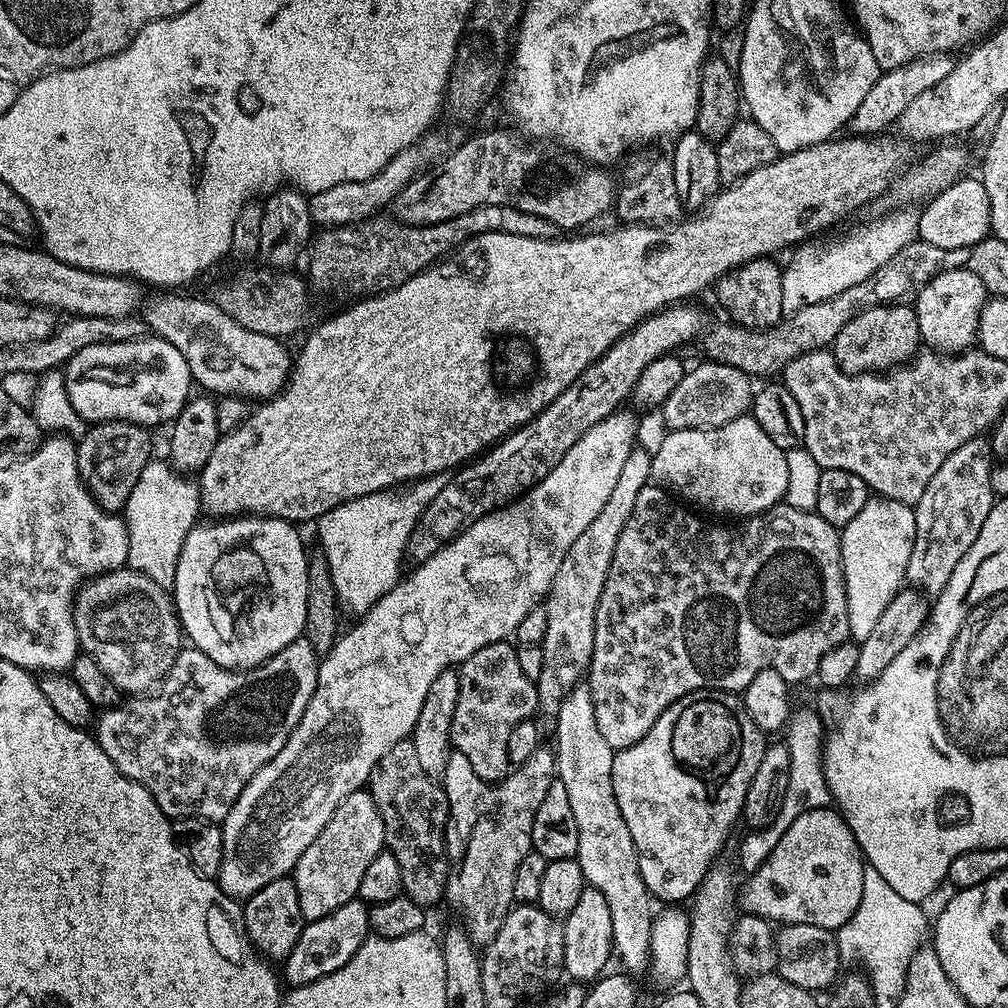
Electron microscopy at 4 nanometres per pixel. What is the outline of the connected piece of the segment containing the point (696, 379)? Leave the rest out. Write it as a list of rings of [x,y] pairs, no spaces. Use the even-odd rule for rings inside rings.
[[[718,362],[720,364],[700,364],[697,368],[689,367],[684,373],[682,382],[666,397],[662,405],[664,411],[665,429],[675,430],[677,428],[717,428],[734,418],[745,415],[751,409],[754,387],[753,377],[743,372],[740,368],[729,362]]]

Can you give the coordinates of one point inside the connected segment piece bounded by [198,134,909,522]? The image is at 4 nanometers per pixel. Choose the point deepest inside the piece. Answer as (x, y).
(409, 383)

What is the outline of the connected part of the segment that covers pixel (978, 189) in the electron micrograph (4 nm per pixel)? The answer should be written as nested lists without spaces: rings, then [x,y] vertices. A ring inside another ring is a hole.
[[[968,179],[955,180],[951,186],[937,192],[923,205],[925,208],[918,212],[916,222],[916,235],[919,239],[930,242],[930,246],[942,246],[946,250],[954,250],[954,246],[972,249],[979,240],[989,235],[992,219],[986,186],[983,179]]]

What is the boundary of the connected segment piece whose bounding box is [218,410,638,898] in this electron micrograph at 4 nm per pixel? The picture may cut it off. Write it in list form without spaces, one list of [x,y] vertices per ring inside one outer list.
[[[624,411],[611,412],[605,420],[590,426],[590,430],[586,430],[586,434],[582,434],[582,438],[578,438],[578,442],[574,442],[574,446],[570,446],[566,458],[562,458],[562,462],[558,462],[558,466],[554,466],[554,470],[550,470],[550,474],[546,474],[546,478],[536,481],[523,495],[523,498],[517,499],[511,506],[497,507],[495,511],[484,516],[481,520],[475,520],[456,539],[449,544],[443,544],[430,558],[417,563],[416,569],[409,576],[407,573],[400,579],[369,612],[365,612],[355,621],[356,625],[348,633],[345,631],[337,639],[336,645],[320,660],[316,689],[306,706],[304,717],[300,719],[296,729],[288,736],[286,746],[282,746],[282,750],[278,750],[274,759],[266,762],[266,766],[262,766],[262,770],[258,770],[258,774],[254,774],[254,778],[248,780],[242,794],[236,799],[234,806],[222,821],[224,837],[222,838],[222,866],[220,867],[218,883],[227,896],[247,898],[253,896],[258,890],[262,890],[262,886],[266,886],[266,882],[274,882],[278,878],[288,876],[295,869],[298,858],[302,858],[306,846],[310,846],[310,842],[314,842],[314,838],[318,838],[318,834],[322,834],[326,822],[330,822],[334,810],[338,810],[340,803],[347,796],[361,791],[367,785],[374,766],[382,758],[382,754],[386,754],[386,750],[390,750],[398,742],[409,739],[415,733],[416,724],[425,715],[424,703],[432,696],[434,678],[438,678],[438,674],[442,674],[442,670],[463,665],[464,661],[469,660],[475,652],[482,650],[486,645],[499,640],[508,640],[515,633],[522,618],[526,618],[526,614],[530,614],[532,607],[547,597],[550,586],[558,574],[558,566],[562,566],[562,558],[566,558],[570,546],[574,546],[574,542],[578,539],[578,534],[582,534],[582,530],[586,530],[586,526],[590,526],[590,522],[594,522],[594,518],[598,518],[602,506],[606,506],[606,501],[610,499],[610,494],[614,491],[614,486],[622,474],[626,458],[630,458],[632,449],[637,447],[636,416],[632,412]]]

